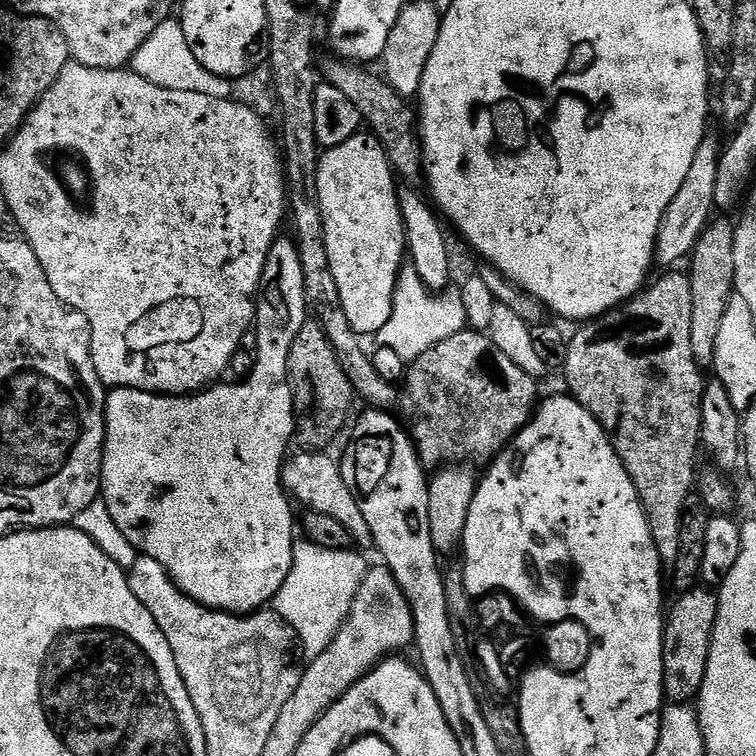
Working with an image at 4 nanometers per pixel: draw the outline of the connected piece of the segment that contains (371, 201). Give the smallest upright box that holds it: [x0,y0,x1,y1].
[318,130,406,338]

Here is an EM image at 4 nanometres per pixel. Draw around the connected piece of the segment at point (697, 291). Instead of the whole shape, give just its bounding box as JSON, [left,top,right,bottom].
[690,219,736,361]

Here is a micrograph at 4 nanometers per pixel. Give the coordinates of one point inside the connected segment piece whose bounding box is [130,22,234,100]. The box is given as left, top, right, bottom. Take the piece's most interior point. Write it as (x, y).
(165, 58)

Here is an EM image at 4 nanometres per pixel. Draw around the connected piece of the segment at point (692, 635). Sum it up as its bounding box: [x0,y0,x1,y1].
[664,586,720,704]

